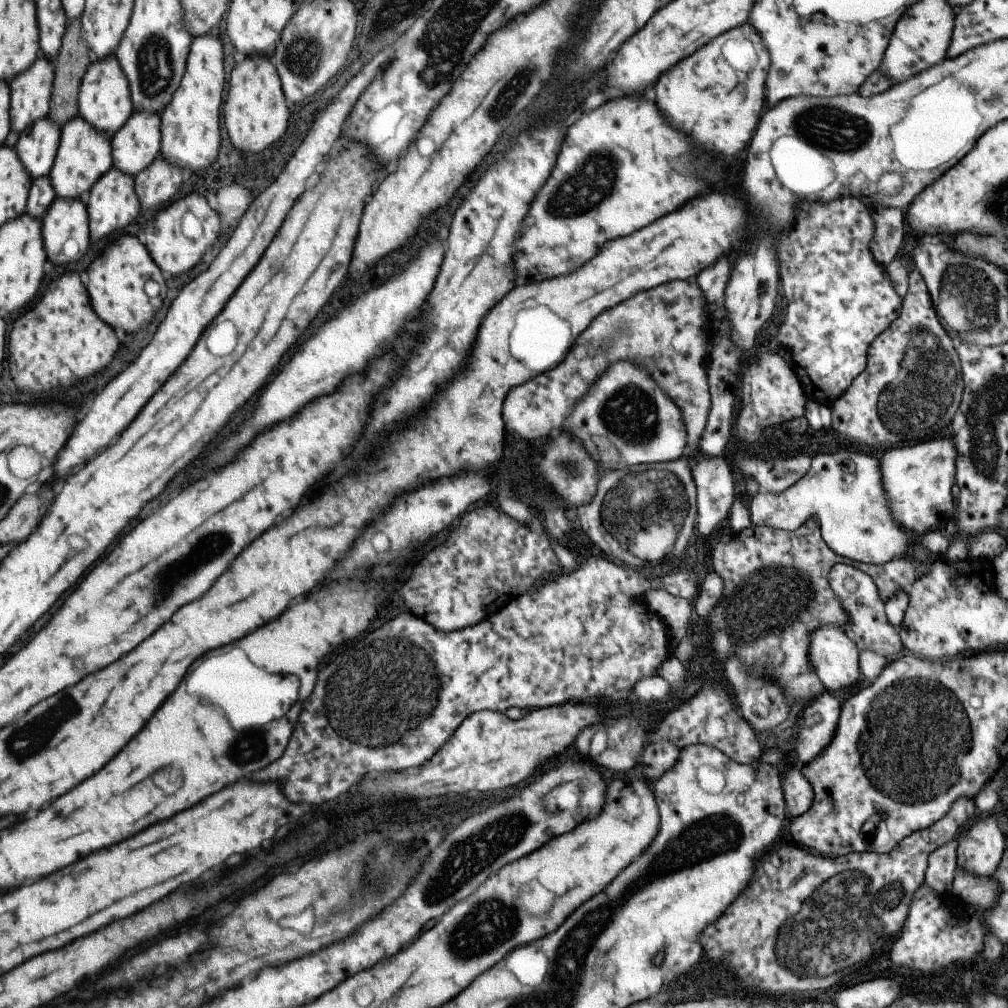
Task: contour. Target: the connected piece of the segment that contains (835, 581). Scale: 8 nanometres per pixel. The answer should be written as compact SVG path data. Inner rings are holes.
M835 564L827 573L829 588L833 590L835 598L839 600L843 612L847 614L847 624L843 628L844 633L855 643L859 652L871 650L875 654L881 654L883 658L891 660L903 647L896 630L888 624L884 613L884 602L881 602L873 580L860 570L849 565ZM849 577L855 582L855 591L849 592L843 585L843 580Z

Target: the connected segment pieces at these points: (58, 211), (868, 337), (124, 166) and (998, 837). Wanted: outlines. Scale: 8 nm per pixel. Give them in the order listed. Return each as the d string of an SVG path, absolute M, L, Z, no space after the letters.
M54 198L49 204L49 208L41 218L41 240L45 248L45 256L51 264L61 266L79 260L85 250L87 250L87 240L89 240L89 218L87 218L87 208L79 198L73 200L63 200Z
M837 198L837 202L827 202L827 204L801 204L797 206L797 214L795 214L795 224L779 236L777 240L777 258L779 258L779 282L783 296L787 300L785 306L785 316L779 328L777 328L777 342L779 347L783 346L785 352L789 354L788 366L795 373L799 386L805 394L806 400L815 400L819 404L831 407L836 398L840 396L850 382L865 368L867 362L867 346L871 344L871 340L877 336L886 326L889 326L893 319L897 318L901 308L902 299L897 296L889 281L889 277L880 264L875 262L873 255L869 252L869 240L873 236L873 222L871 222L871 210L867 206L863 206L857 198Z
M132 110L125 124L111 137L111 162L121 174L135 176L160 154L160 114Z
M977 820L963 838L957 839L956 870L965 870L977 879L987 879L998 867L1005 847L1006 839L995 820Z

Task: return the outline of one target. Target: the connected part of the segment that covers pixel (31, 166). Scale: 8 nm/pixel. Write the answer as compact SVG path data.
M47 116L39 118L19 133L14 144L15 154L32 180L48 176L59 144L61 126L51 122Z

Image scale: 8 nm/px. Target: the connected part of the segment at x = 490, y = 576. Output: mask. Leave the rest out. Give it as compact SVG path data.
M487 502L483 508L463 514L457 526L445 536L441 546L435 546L423 556L413 568L409 578L401 584L401 600L417 618L423 618L427 624L435 626L441 632L453 632L467 626L473 626L489 618L495 610L501 610L513 598L525 594L534 582L539 582L544 574L563 572L559 561L550 547L551 538L537 517L532 515L529 524L519 524L505 513L497 512Z

